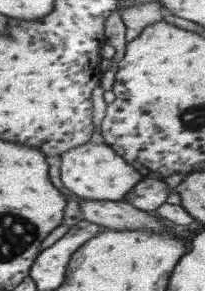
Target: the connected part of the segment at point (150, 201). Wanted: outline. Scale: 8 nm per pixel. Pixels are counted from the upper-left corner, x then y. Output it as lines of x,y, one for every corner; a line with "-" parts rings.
153,178
139,180
124,196
124,201
139,210
152,211
165,203
168,189
165,183

